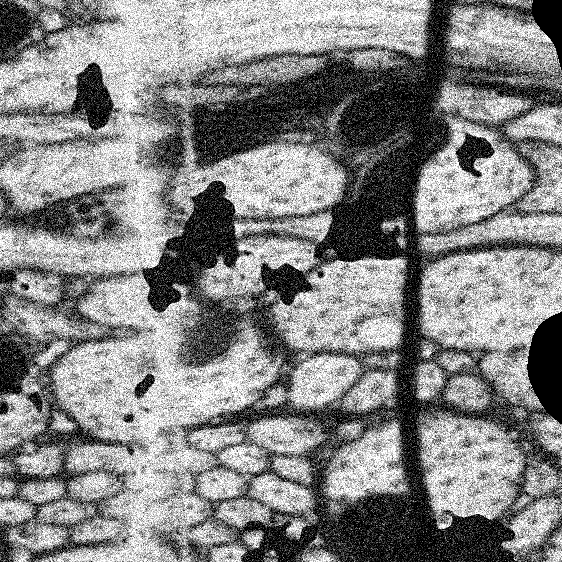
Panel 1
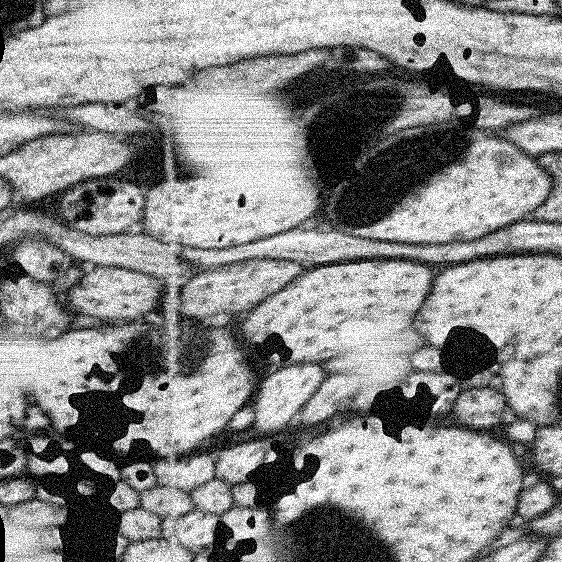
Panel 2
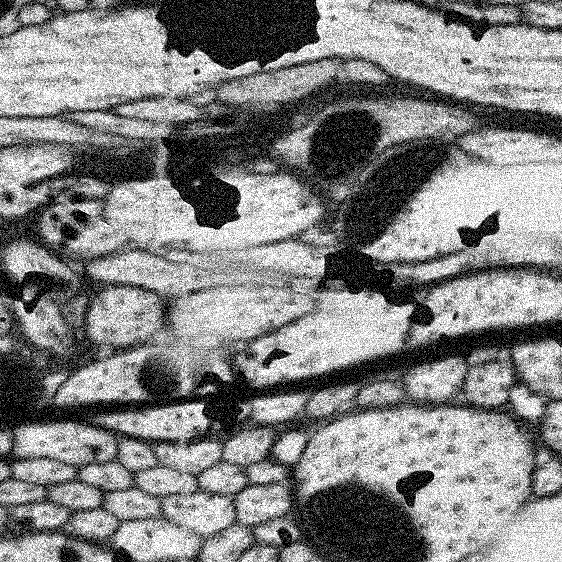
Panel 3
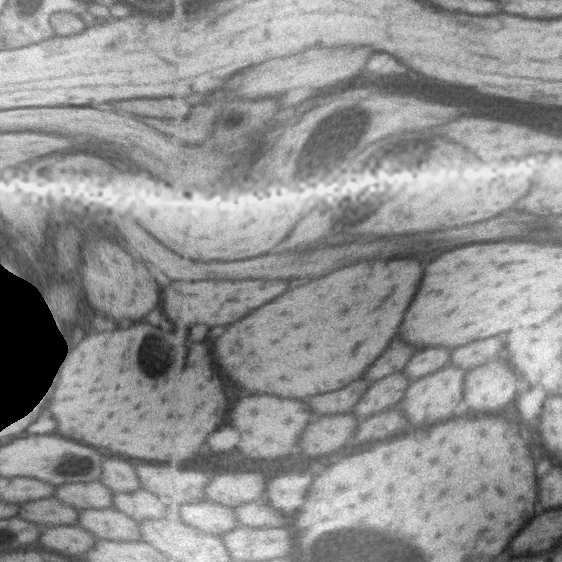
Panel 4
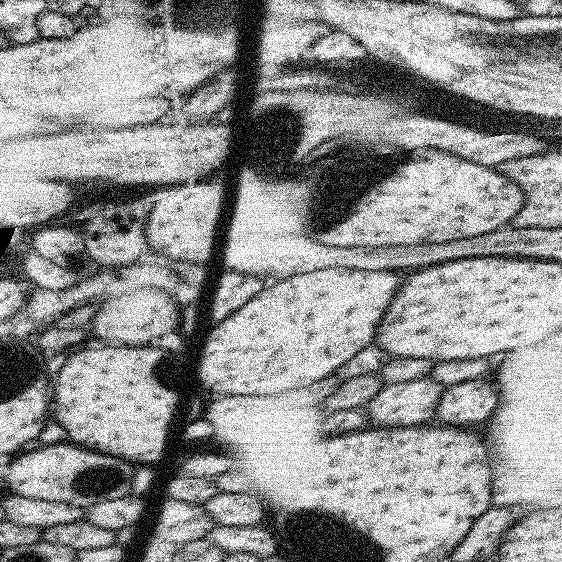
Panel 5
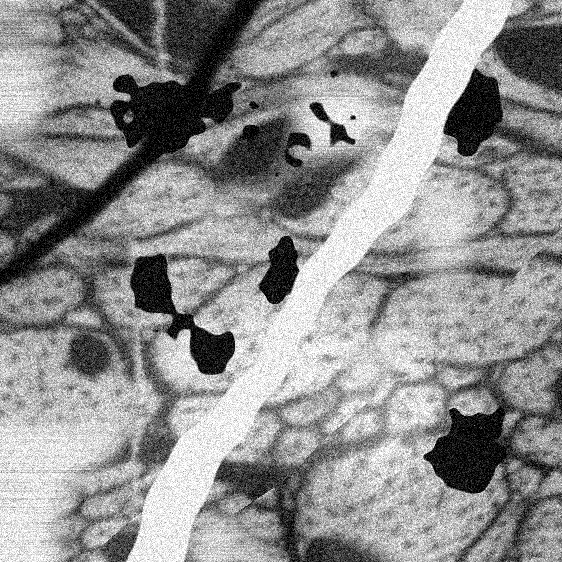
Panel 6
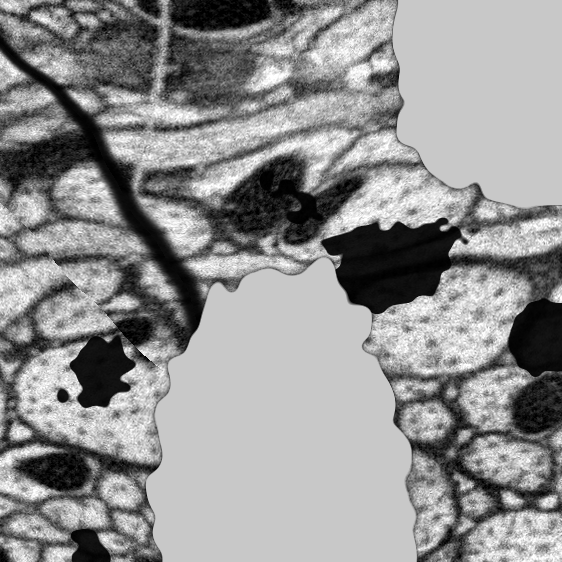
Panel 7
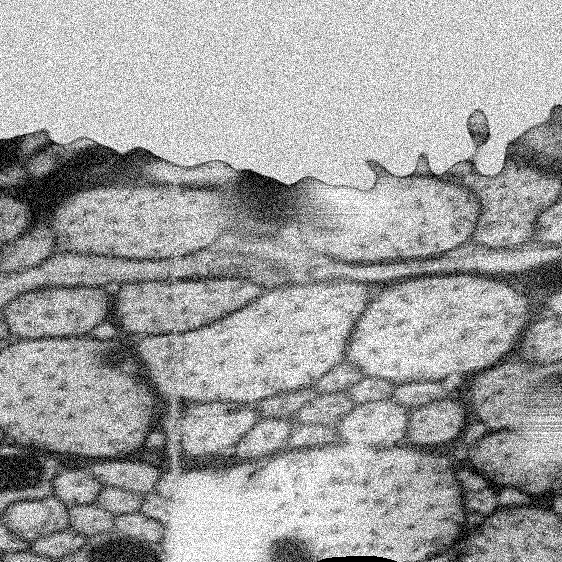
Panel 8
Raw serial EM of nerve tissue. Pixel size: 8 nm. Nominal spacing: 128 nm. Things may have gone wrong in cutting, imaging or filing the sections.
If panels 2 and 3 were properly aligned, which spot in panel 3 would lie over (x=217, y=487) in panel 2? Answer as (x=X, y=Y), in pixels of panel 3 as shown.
(x=237, y=465)

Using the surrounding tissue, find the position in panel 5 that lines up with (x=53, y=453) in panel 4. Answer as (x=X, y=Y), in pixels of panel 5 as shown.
(x=83, y=465)

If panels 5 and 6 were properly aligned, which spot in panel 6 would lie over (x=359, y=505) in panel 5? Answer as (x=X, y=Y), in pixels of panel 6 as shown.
(x=385, y=522)

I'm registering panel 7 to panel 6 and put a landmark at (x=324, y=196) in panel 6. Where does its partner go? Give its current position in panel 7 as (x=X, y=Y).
(x=332, y=223)

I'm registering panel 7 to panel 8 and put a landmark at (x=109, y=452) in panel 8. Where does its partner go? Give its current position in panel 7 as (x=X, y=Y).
(x=143, y=459)

